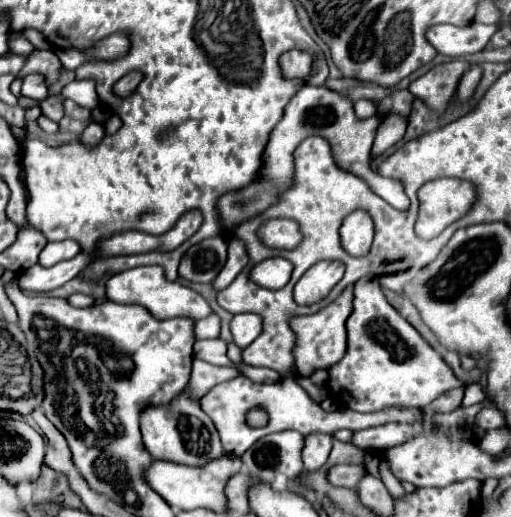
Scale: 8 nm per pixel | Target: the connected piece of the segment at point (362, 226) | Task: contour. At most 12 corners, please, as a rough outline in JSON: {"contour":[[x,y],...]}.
{"contour":[[352,212],[340,228],[342,246],[358,258],[370,252],[372,216]]}

